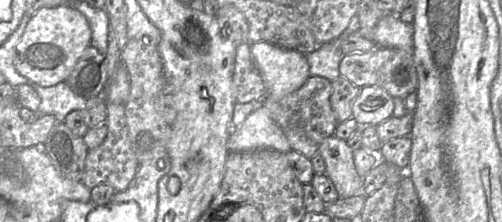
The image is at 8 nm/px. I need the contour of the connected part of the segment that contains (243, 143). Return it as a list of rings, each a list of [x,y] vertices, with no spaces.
[[[263,103],[236,128],[228,140],[229,152],[258,149],[273,149],[282,153],[292,150],[283,129],[270,117]]]

